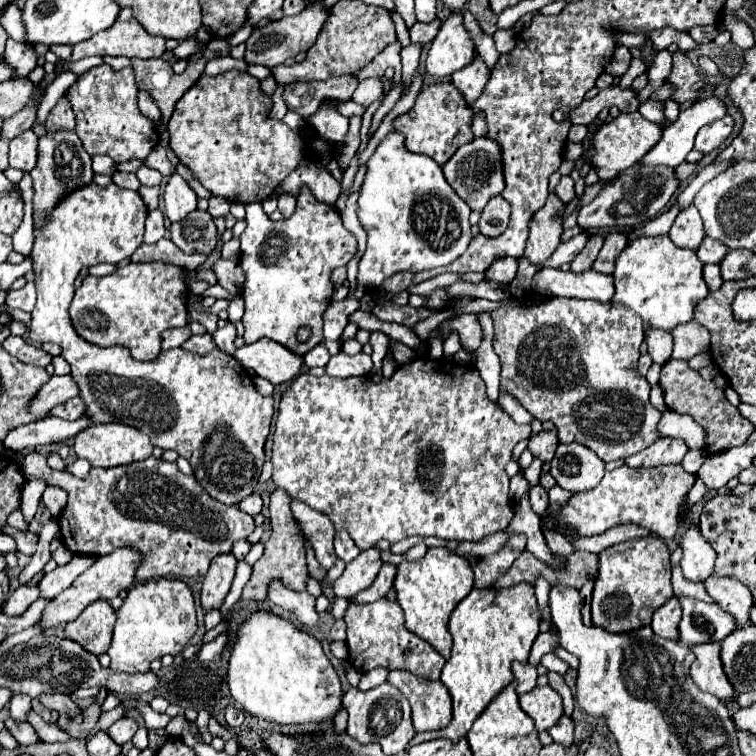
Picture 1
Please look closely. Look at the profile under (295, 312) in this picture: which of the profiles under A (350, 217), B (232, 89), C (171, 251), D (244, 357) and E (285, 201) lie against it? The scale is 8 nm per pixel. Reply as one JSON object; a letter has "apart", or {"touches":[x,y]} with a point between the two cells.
{"A":{"touches":[349,231]},"B":{"touches":[252,202]},"C":"apart","D":{"touches":[277,343]},"E":{"touches":[294,210]}}

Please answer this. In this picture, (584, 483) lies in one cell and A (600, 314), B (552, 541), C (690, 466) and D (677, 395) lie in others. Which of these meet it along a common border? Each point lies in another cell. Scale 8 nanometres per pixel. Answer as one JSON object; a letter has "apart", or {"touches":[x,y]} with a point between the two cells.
{"A":{"touches":[587,447]},"B":"apart","C":"apart","D":"apart"}

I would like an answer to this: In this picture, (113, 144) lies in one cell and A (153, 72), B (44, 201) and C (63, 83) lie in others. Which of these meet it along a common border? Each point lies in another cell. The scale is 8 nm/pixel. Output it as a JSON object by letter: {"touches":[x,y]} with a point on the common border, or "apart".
{"A":{"touches":[134,78]},"B":{"touches":[81,143]},"C":{"touches":[71,85]}}

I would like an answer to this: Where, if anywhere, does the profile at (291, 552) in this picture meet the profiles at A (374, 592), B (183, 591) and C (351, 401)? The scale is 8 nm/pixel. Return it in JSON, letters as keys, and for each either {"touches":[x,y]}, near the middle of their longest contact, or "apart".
{"A":"apart","B":"apart","C":{"touches":[285,491]}}

